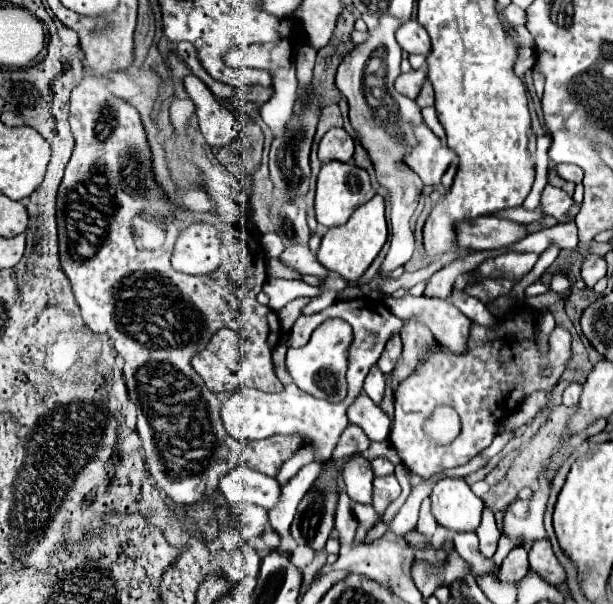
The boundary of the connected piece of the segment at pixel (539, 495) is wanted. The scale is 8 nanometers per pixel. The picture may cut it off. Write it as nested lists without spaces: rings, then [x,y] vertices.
[[[551,458],[543,462],[543,470],[537,476],[537,486],[533,490],[533,496],[529,500],[517,498],[507,510],[503,518],[503,528],[501,536],[507,536],[513,540],[517,546],[521,546],[525,540],[539,540],[545,538],[545,528],[543,528],[543,514],[545,506],[549,500],[551,492],[551,480],[555,478],[559,466],[551,476],[547,476],[547,470],[551,466]]]

